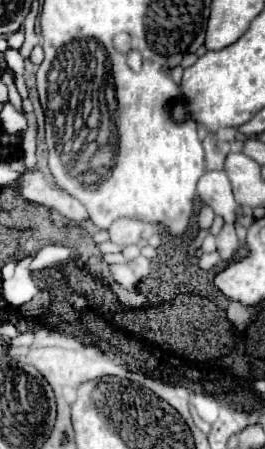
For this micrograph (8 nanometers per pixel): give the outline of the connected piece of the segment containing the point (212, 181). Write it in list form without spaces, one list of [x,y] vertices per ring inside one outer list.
[[[207,170],[197,184],[199,198],[213,208],[215,214],[223,216],[225,222],[233,224],[237,220],[237,202],[231,194],[231,184],[223,170]]]

